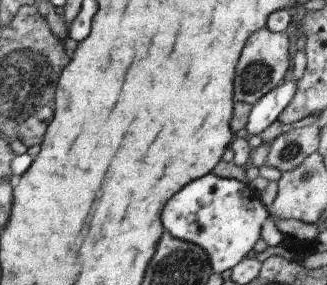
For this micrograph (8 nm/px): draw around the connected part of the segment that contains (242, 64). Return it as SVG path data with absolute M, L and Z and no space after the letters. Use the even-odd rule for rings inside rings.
M266 28L251 34L241 50L239 62L235 66L233 78L234 102L249 103L253 105L266 92L275 88L282 82L289 66L289 38L286 33L272 33Z

